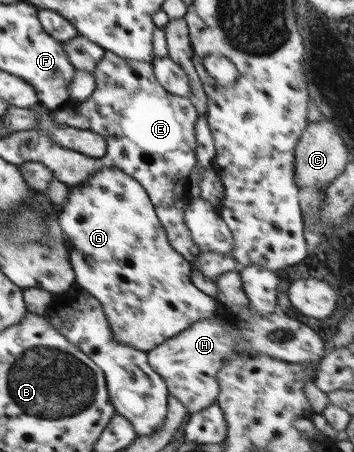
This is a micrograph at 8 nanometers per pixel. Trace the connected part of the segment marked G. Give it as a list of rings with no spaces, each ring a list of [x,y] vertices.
[[[104,168],[94,172],[88,182],[70,186],[68,199],[67,204],[60,206],[58,221],[68,237],[75,284],[100,301],[114,340],[148,353],[190,328],[194,322],[214,316],[218,310],[215,298],[204,294],[192,283],[190,261],[170,245],[149,194],[136,179],[118,168]]]

